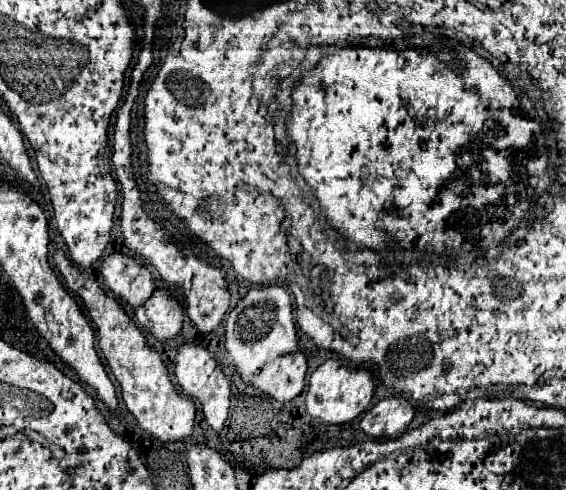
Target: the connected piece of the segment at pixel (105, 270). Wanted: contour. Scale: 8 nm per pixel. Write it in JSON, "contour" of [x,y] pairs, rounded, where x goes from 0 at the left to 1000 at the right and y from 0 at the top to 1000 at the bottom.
{"contour":[[[198,514],[180,527],[177,559],[184,567],[187,588],[208,604],[219,608],[233,629],[258,616],[258,608],[272,596],[272,563],[269,555],[251,539],[247,527]]]}

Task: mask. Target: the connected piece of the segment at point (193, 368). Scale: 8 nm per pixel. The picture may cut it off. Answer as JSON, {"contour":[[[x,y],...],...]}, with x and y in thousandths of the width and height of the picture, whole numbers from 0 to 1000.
{"contour":[[[325,698],[314,706],[314,722],[307,735],[307,763],[325,804],[336,812],[346,812],[357,824],[364,861],[382,882],[389,882],[396,873],[396,857],[403,853],[403,833],[406,833],[406,780],[396,767],[392,743],[357,702]]]}

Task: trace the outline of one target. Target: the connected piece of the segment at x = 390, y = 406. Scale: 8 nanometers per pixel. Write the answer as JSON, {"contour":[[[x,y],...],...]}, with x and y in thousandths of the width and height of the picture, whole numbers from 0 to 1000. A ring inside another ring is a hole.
{"contour":[[[678,812],[657,837],[643,841],[636,873],[657,894],[682,894],[696,882],[717,882],[731,853],[731,833],[714,812]]]}

